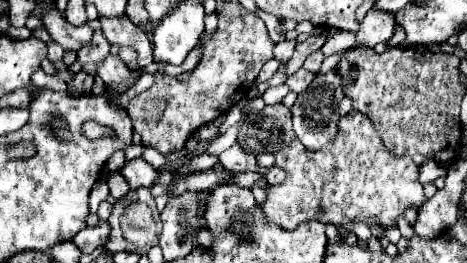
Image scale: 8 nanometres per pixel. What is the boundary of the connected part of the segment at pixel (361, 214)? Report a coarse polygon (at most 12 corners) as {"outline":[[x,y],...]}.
{"outline":[[357,110],[317,152],[279,150],[265,220],[393,228],[427,200]]}

